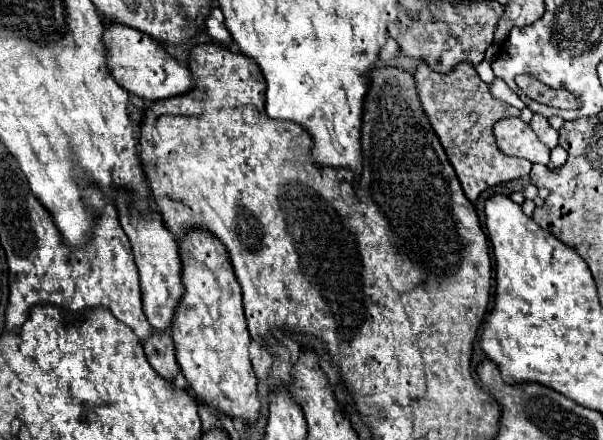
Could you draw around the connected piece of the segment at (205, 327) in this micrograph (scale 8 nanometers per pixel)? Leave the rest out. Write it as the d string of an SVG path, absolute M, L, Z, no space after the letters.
M205 228L187 230L177 244L179 244L179 256L183 262L183 302L179 302L179 310L175 310L175 322L171 324L177 364L197 398L211 402L217 412L223 412L231 418L237 416L245 424L251 424L259 418L261 402L257 398L257 378L247 352L251 338L249 338L249 330L243 314L241 286L233 274L229 254L221 244L221 240L213 238L213 234Z

